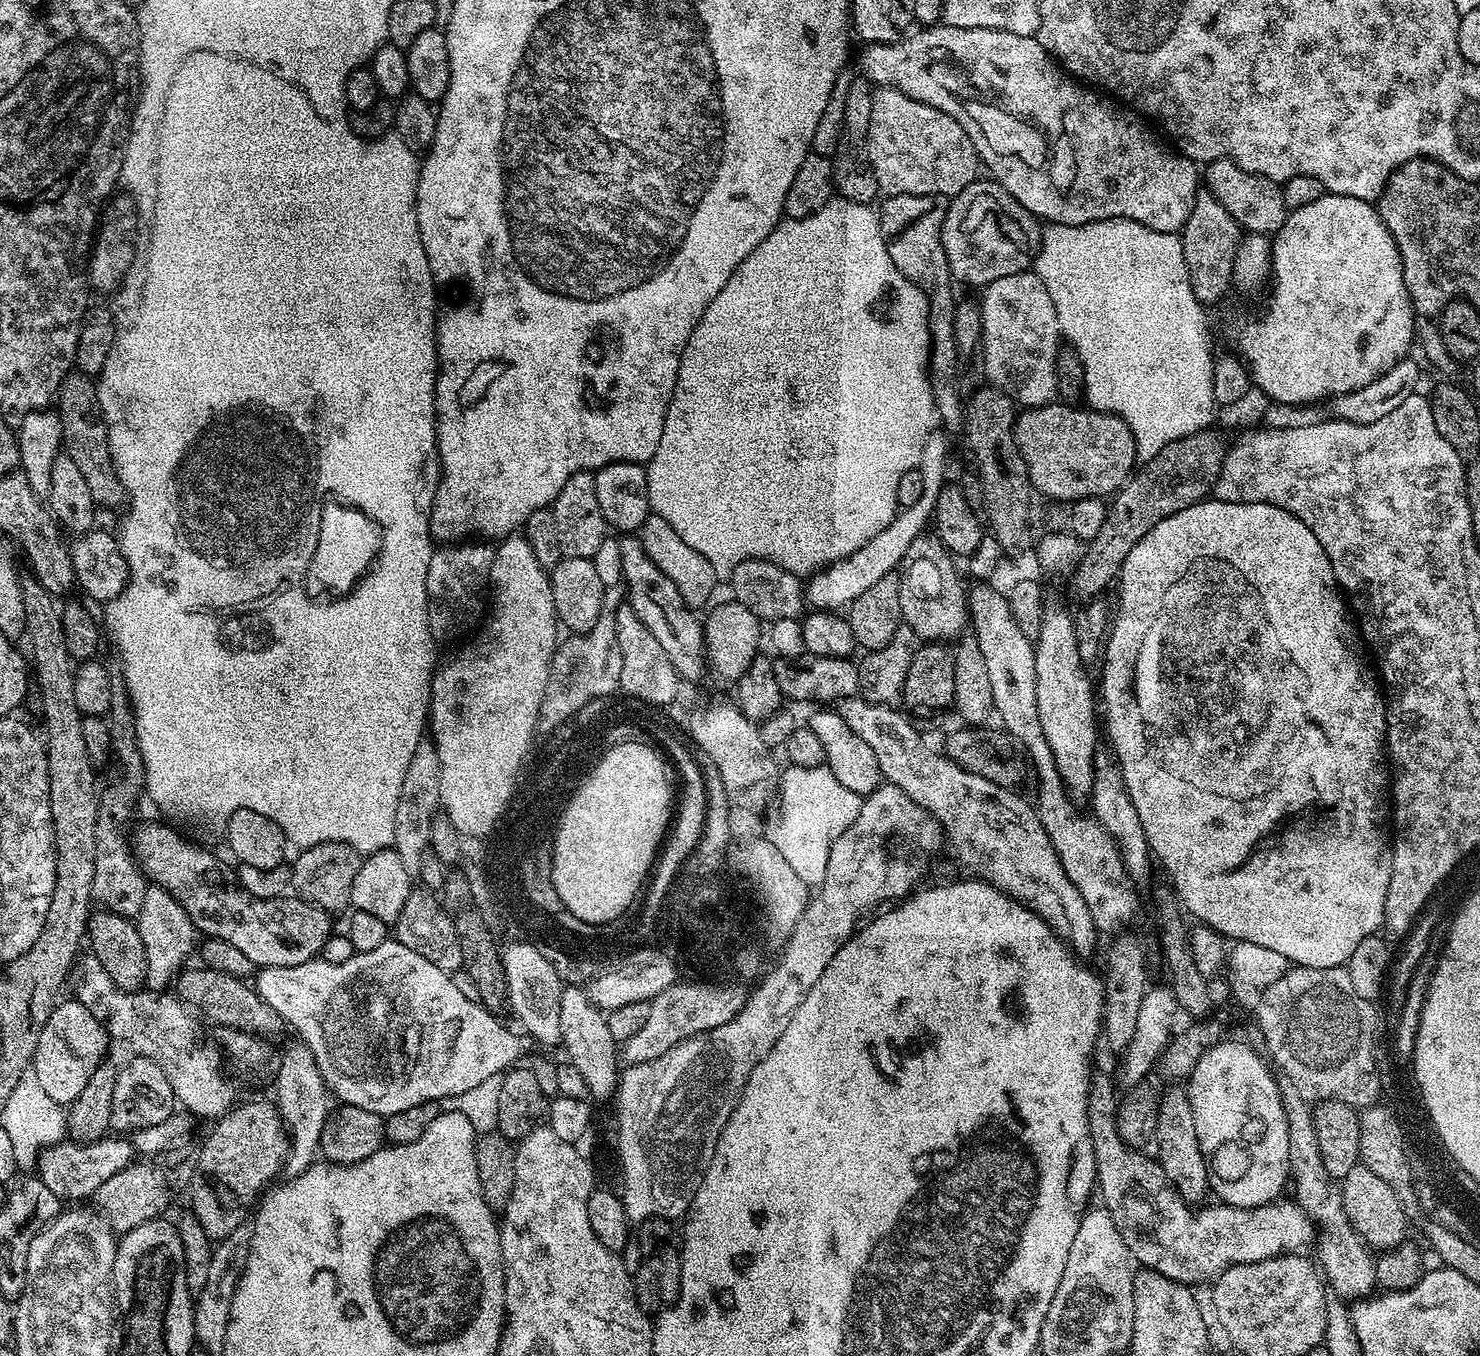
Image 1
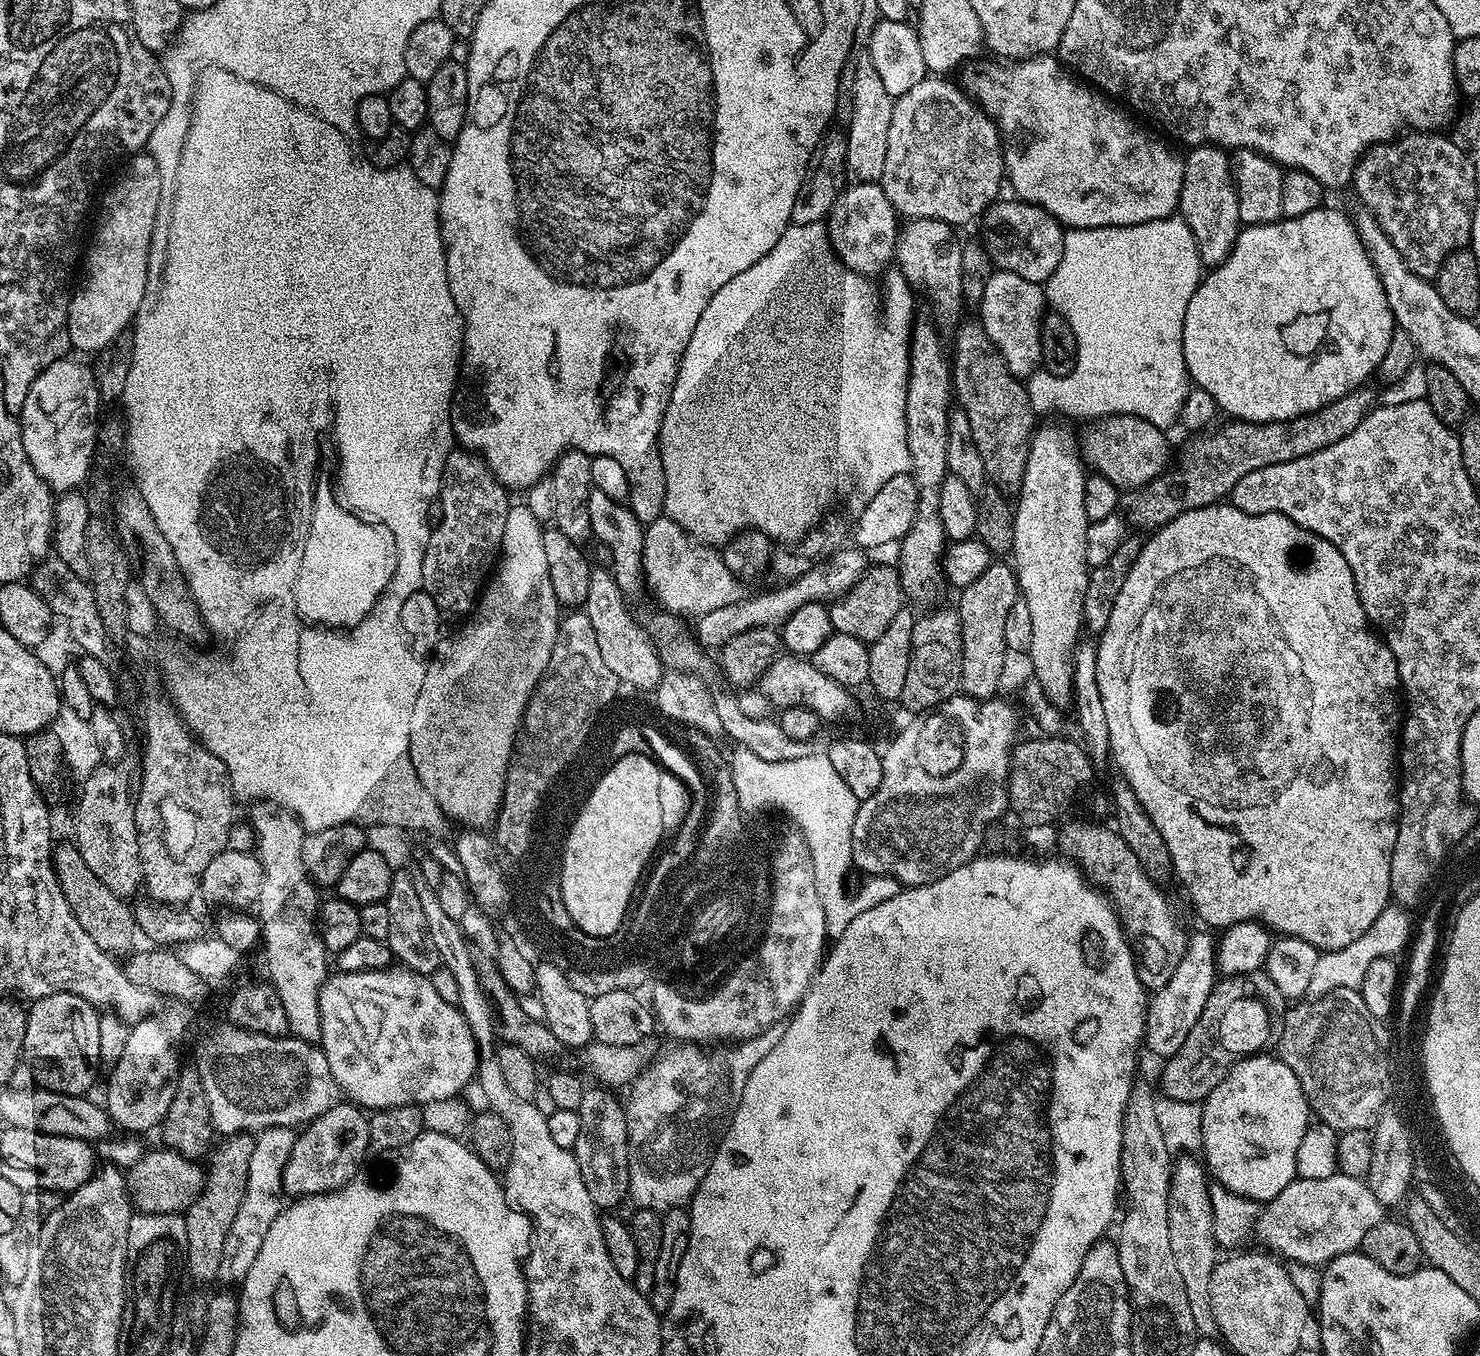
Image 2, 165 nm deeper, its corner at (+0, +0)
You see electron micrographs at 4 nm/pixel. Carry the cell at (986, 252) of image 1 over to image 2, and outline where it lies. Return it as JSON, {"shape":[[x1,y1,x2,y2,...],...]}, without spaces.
{"shape":[[1019,198,1004,199,989,204,982,216,982,243,988,250,988,257,997,269,1018,274,1026,278,1026,282,1043,285,1062,260,1066,229,1039,204,1029,204]]}

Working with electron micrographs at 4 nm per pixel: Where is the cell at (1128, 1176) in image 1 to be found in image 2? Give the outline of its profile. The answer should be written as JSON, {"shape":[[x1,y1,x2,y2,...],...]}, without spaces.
{"shape":[[1337,1172,1320,1180,1299,1177,1292,1180,1290,1186,1286,1186,1277,1198,1267,1201,1261,1209,1254,1232,1257,1238,1259,1236,1269,1247,1267,1248,1269,1251,1276,1253,1285,1261,1317,1267,1344,1253,1359,1249,1360,1242,1367,1231,1383,1218,1383,1205,1370,1192,1367,1183,1362,1178]]}

